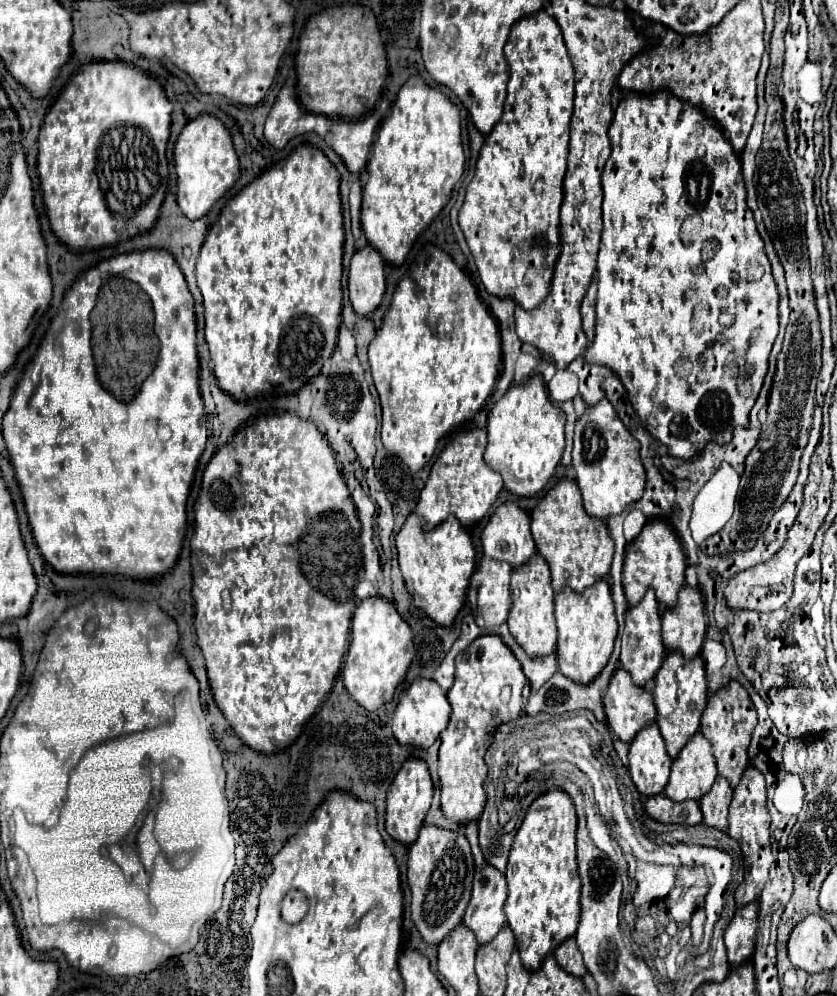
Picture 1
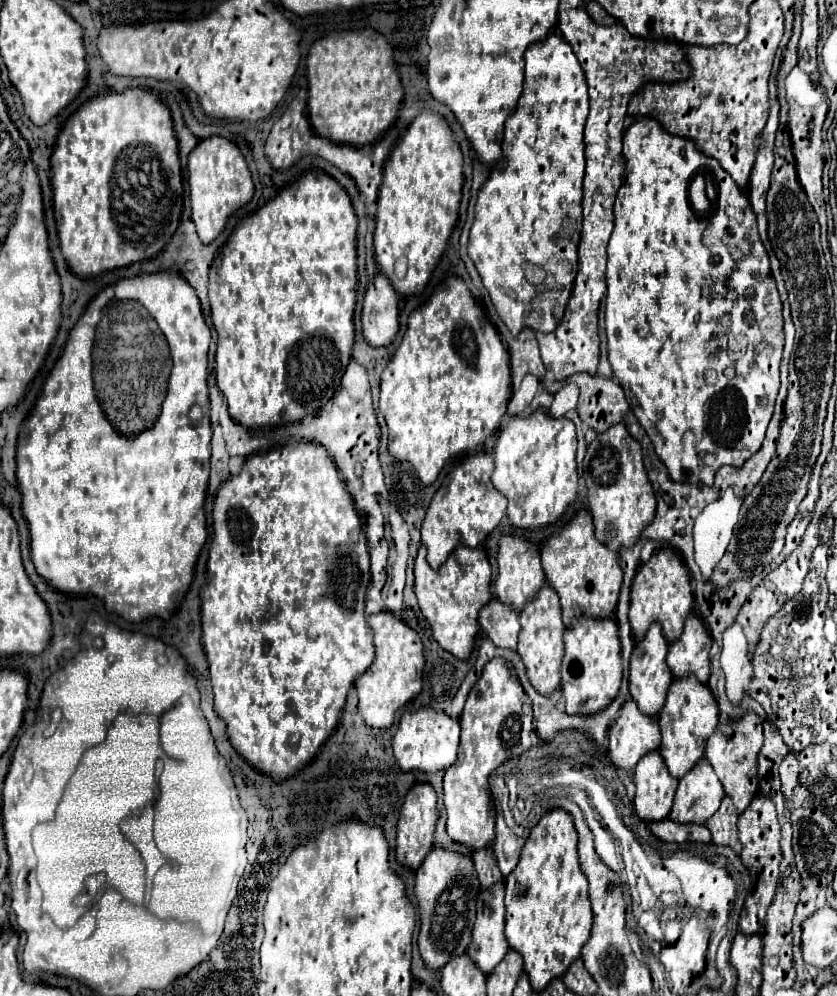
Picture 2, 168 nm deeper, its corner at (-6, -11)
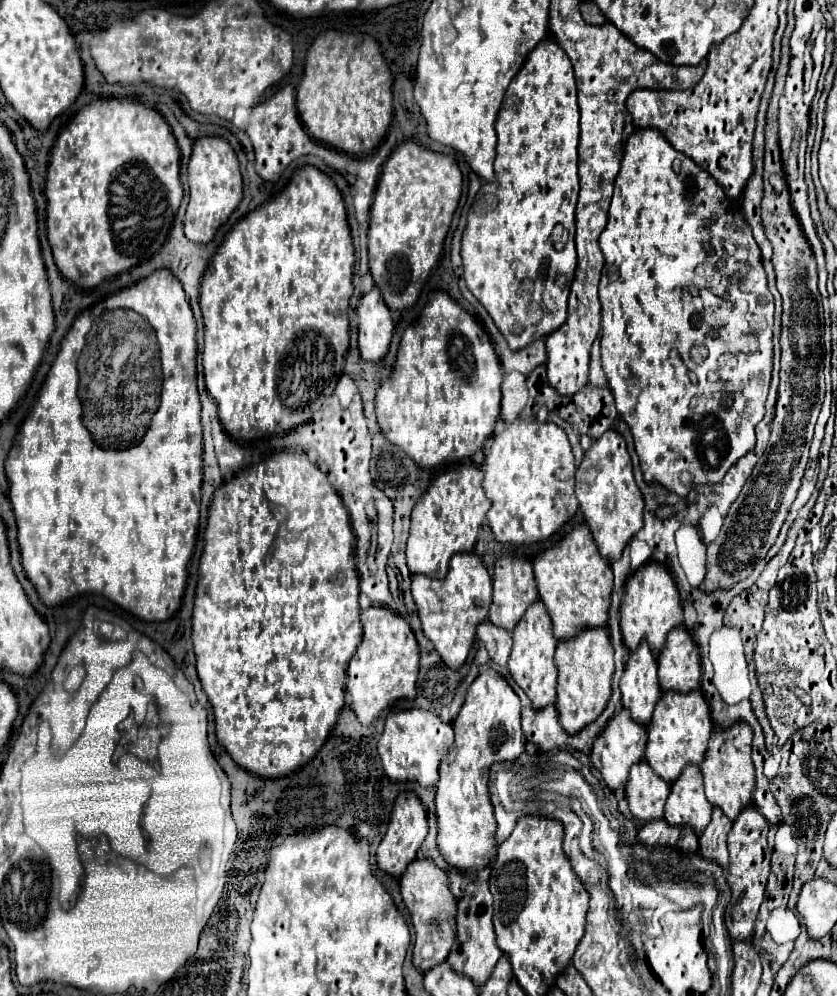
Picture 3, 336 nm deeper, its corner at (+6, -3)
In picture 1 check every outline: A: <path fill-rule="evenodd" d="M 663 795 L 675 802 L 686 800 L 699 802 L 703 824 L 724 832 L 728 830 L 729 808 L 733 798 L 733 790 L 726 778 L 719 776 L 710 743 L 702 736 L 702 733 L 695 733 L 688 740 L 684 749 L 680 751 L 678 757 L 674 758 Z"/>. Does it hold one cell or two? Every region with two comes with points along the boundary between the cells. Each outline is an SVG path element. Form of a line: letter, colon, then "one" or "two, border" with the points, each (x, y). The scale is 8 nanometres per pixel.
A: two, border (718, 776), (710, 789), (699, 802)

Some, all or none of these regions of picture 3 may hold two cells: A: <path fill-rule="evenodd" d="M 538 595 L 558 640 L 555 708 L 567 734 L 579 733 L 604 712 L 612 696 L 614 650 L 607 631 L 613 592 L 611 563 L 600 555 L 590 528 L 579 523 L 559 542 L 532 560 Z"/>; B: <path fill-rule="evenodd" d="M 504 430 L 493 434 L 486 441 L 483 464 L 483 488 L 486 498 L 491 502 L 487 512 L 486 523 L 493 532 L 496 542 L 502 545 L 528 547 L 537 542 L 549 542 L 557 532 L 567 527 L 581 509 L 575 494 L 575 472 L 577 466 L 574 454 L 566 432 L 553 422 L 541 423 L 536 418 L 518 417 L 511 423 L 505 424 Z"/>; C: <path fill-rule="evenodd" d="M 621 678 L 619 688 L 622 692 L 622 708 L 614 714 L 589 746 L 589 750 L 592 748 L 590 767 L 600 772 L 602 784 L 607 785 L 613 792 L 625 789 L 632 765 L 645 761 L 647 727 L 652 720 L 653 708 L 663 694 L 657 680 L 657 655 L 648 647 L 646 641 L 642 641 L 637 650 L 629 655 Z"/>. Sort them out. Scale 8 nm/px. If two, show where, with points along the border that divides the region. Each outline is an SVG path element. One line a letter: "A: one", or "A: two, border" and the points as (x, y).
A: two, border (606, 627), (585, 627), (573, 637), (558, 641)
B: one
C: two, border (622, 708), (625, 708), (633, 719), (646, 727)

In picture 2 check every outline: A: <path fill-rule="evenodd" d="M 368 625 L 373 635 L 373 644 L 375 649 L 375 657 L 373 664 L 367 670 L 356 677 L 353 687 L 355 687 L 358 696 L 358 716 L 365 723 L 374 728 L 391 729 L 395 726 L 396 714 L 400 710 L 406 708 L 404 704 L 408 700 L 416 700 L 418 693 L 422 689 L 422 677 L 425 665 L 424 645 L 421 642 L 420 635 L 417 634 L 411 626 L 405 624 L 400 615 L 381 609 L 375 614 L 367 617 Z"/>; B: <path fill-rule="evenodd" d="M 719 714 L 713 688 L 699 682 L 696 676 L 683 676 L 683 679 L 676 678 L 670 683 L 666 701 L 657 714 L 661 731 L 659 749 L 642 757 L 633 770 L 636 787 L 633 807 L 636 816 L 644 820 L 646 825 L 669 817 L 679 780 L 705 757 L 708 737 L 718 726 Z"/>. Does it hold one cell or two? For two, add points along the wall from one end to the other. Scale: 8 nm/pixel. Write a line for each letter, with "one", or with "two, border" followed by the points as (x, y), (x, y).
A: one
B: two, border (659, 749), (659, 754), (667, 770), (678, 781)

